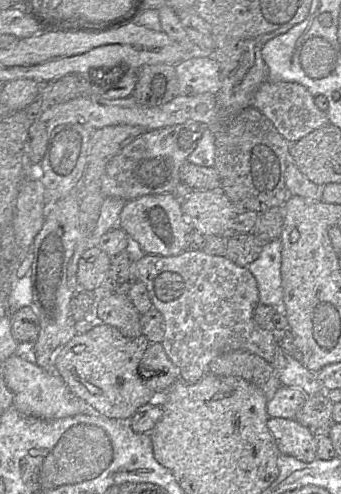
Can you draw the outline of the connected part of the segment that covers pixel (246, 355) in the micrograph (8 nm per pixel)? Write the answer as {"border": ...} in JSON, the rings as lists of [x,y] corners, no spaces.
{"border":[[[235,350],[216,357],[209,365],[209,373],[242,378],[261,389],[268,400],[282,386],[270,362],[244,350]]]}

